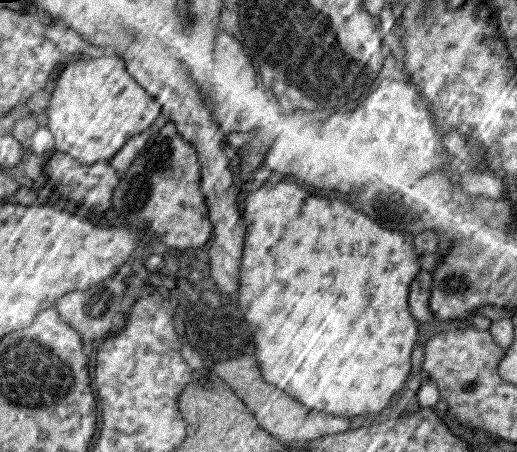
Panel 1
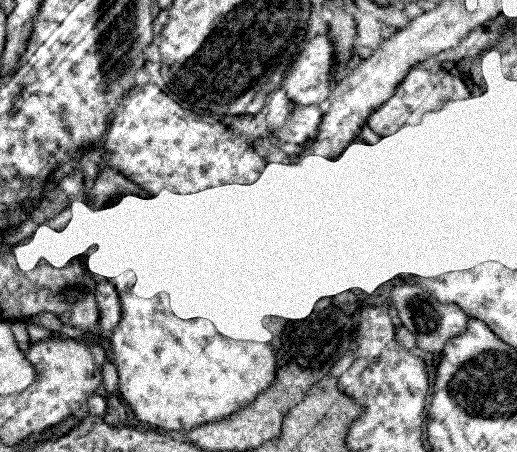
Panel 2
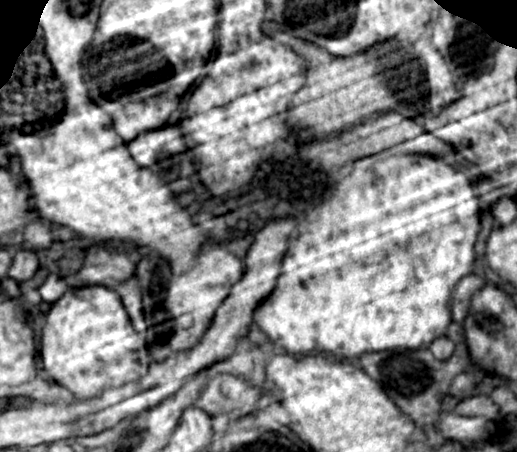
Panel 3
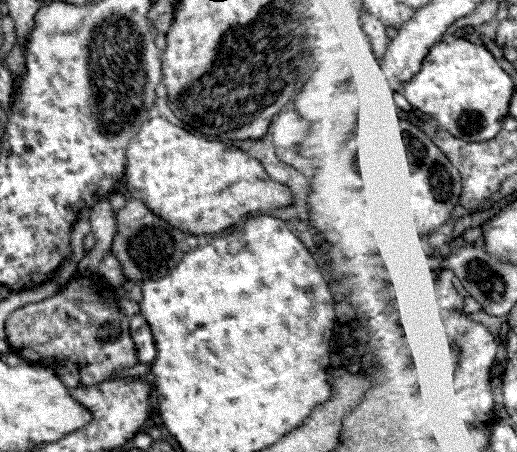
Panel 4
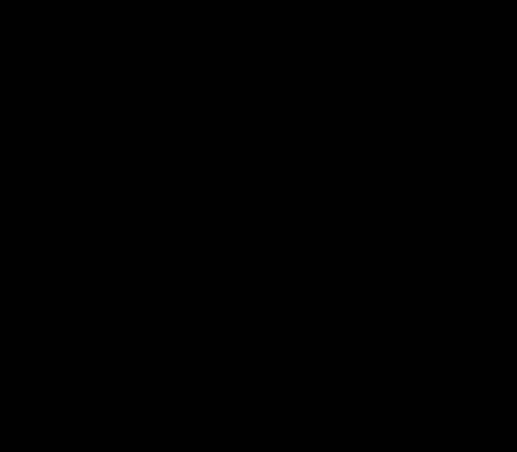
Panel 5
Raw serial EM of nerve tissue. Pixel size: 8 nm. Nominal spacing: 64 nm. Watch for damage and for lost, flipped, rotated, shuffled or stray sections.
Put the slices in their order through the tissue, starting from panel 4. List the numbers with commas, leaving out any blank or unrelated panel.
4, 2, 1, 3

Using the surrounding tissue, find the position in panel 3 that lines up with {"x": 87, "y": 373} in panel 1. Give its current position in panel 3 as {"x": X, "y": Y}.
{"x": 184, "y": 94}

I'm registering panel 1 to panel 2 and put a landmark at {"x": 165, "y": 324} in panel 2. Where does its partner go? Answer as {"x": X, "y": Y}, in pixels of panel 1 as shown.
{"x": 360, "y": 315}

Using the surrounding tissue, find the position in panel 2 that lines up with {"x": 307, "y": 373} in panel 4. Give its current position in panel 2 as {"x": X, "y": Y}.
{"x": 263, "y": 358}

